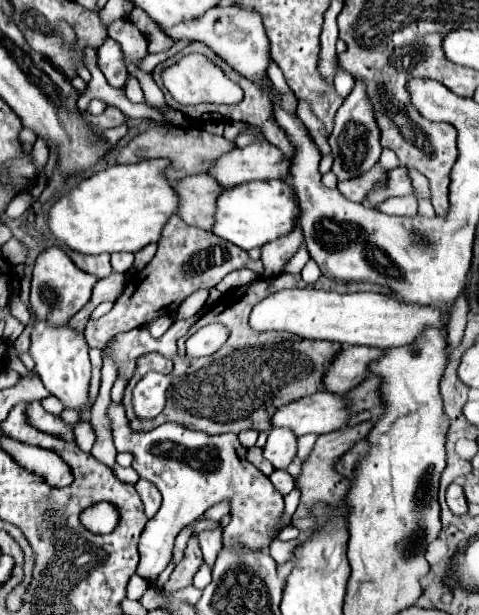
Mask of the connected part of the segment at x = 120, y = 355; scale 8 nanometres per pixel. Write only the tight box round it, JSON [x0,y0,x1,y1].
[104,288,220,380]

